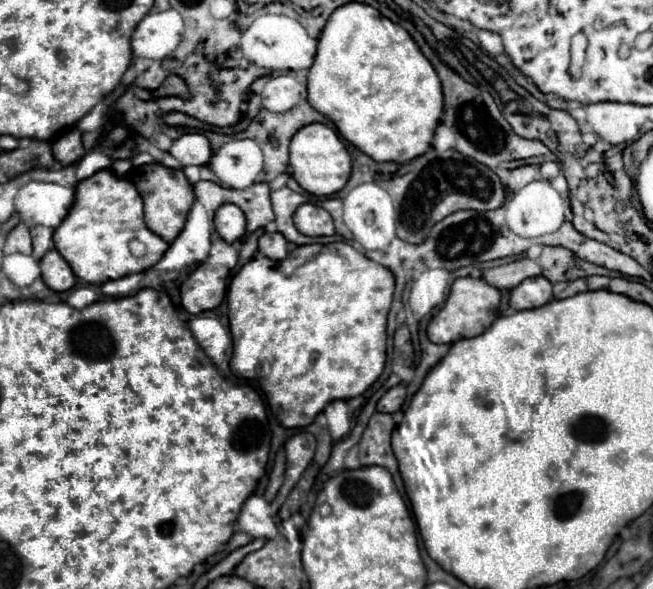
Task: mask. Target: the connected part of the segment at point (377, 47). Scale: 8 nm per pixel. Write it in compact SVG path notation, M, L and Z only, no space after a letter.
M361 2L343 4L329 16L319 36L315 62L309 68L307 90L309 104L329 116L345 140L377 162L409 162L425 154L431 148L433 132L443 114L441 80L419 46L405 28L381 16L377 8Z

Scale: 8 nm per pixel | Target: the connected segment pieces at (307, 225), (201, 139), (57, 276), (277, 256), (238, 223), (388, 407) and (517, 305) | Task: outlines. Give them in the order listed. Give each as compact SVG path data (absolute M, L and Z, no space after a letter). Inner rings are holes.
M303 204L295 212L295 224L299 232L305 232L305 236L333 236L335 226L329 212L325 212L321 206L315 204Z
M183 134L173 142L169 154L177 158L181 166L207 166L209 156L213 156L211 144L203 134Z
M49 250L39 264L41 264L41 278L51 290L65 292L75 286L77 278L73 276L73 270L57 250Z
M275 232L275 234L263 234L259 238L259 254L271 258L271 260L283 260L289 252L289 244L283 238L283 234Z
M223 204L215 212L215 228L225 242L235 242L245 234L245 214L235 204Z
M393 386L379 402L377 402L377 410L379 412L397 412L405 402L405 386Z
M535 276L523 280L517 288L511 290L509 306L513 310L531 310L547 304L553 298L553 286L547 278Z

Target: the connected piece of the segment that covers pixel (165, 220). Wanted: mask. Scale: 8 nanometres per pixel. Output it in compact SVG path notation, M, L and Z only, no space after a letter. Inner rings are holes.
M147 164L141 168L131 170L131 180L141 192L143 206L145 206L145 224L149 230L153 230L157 236L161 236L165 242L173 242L181 228L185 226L187 212L191 204L195 202L193 186L187 182L185 174L181 170L171 170L161 164Z

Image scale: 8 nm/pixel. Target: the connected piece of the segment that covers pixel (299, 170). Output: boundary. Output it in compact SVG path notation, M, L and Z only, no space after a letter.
M307 124L291 138L289 166L291 176L299 182L299 186L315 196L331 196L339 192L351 176L349 152L339 134L325 124Z

